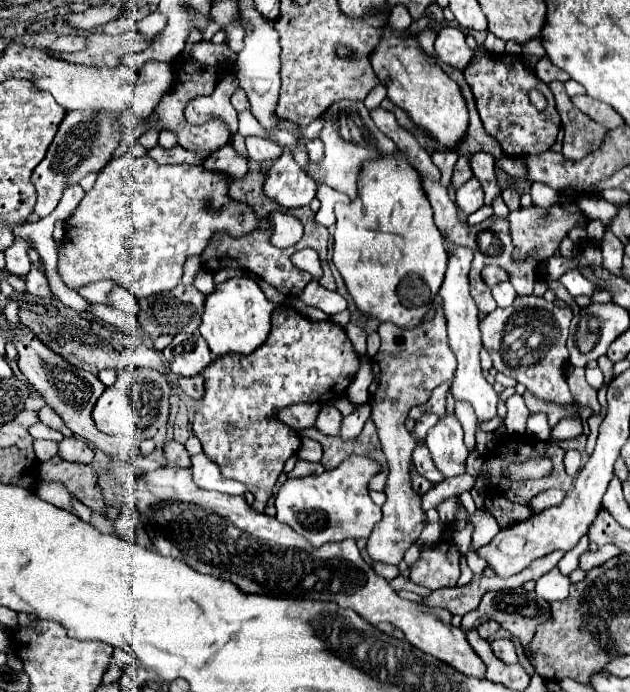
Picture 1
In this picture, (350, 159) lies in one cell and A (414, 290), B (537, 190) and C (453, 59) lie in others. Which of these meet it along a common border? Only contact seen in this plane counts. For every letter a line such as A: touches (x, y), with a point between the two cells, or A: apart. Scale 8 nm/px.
A: touches (363, 165)
B: apart
C: apart

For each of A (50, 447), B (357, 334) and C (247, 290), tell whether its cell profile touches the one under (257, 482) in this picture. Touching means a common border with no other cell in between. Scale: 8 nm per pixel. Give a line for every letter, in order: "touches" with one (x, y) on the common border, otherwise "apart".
A: apart
B: touches (351, 342)
C: touches (259, 345)

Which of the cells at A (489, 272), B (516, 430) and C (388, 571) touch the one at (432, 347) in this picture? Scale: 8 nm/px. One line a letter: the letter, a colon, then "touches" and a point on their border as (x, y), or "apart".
A: apart
B: apart
C: touches (385, 563)

